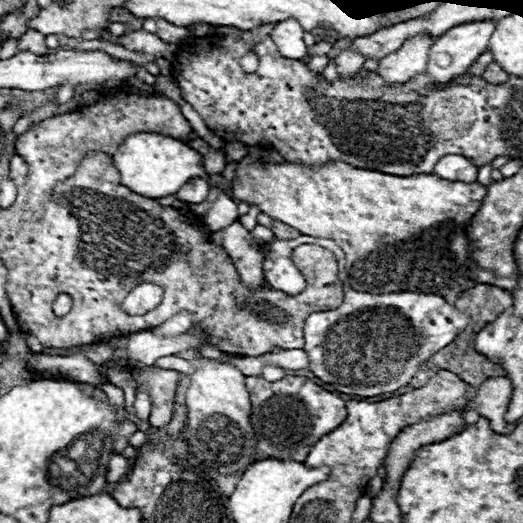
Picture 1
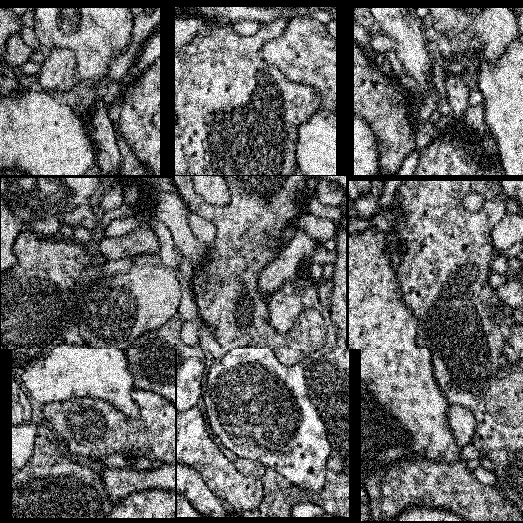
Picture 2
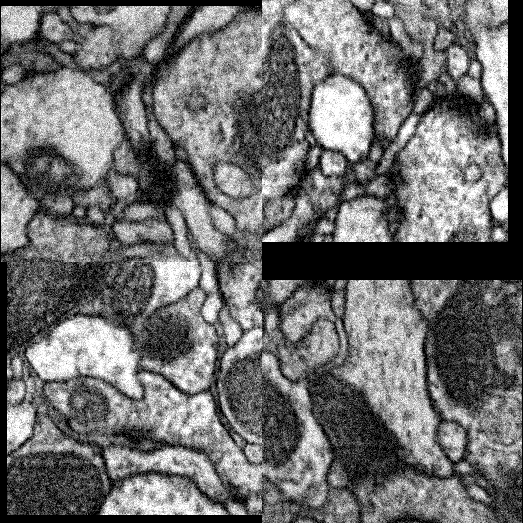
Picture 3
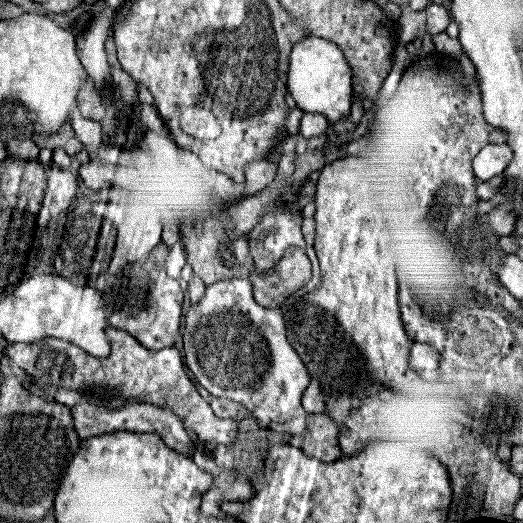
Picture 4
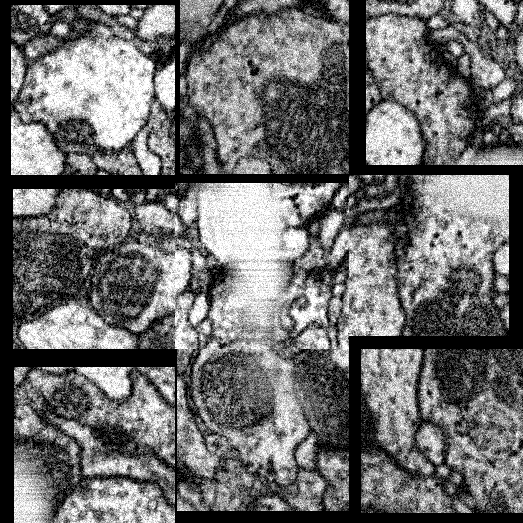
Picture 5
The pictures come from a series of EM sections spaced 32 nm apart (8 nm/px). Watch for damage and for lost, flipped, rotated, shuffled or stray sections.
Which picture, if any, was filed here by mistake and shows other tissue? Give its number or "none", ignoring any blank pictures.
none

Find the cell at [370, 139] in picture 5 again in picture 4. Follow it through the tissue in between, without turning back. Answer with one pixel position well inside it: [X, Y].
[320, 80]

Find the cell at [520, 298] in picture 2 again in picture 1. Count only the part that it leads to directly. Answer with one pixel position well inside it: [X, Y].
[349, 63]

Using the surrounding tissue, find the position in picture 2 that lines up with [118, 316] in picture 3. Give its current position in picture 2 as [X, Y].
[102, 345]

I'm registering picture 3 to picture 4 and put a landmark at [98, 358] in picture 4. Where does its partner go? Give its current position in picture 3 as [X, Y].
[133, 401]

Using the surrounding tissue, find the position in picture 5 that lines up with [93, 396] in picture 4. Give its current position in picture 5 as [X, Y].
[103, 436]

